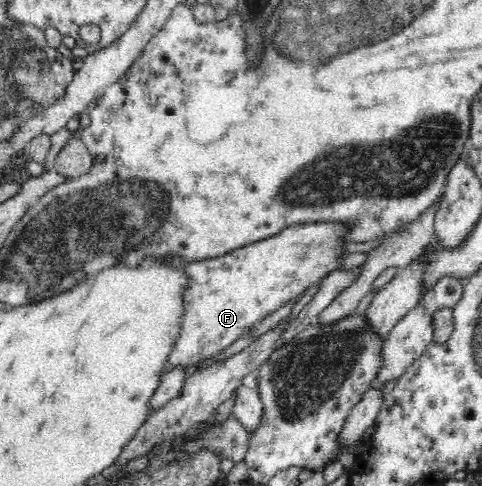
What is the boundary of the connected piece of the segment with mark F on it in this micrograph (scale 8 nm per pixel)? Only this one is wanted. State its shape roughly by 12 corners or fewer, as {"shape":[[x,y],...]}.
{"shape":[[293,225],[187,263],[161,372],[218,355],[342,264]]}

